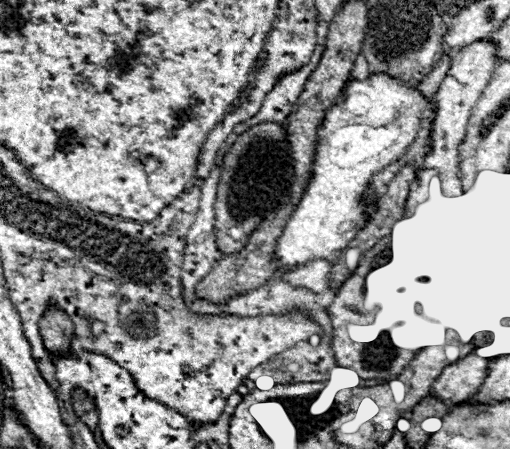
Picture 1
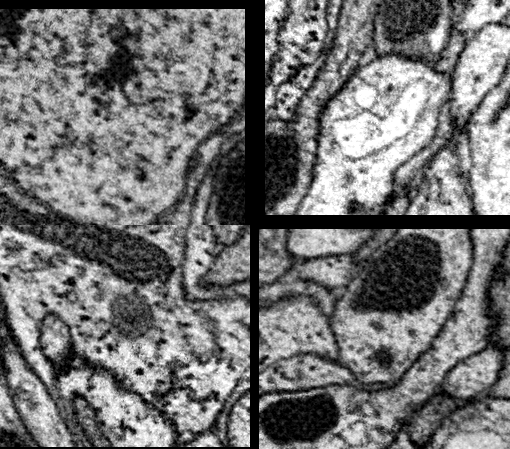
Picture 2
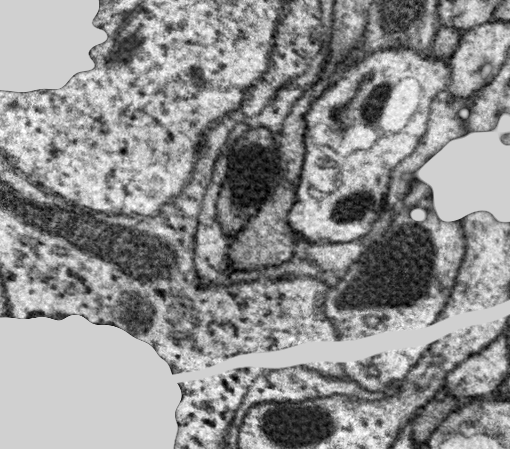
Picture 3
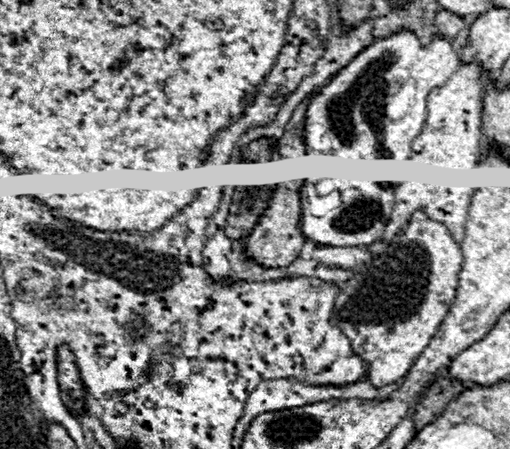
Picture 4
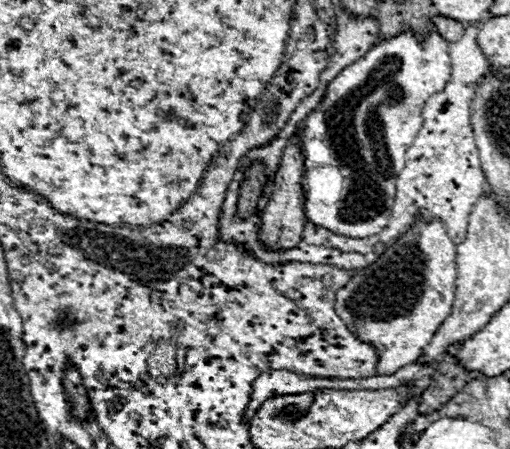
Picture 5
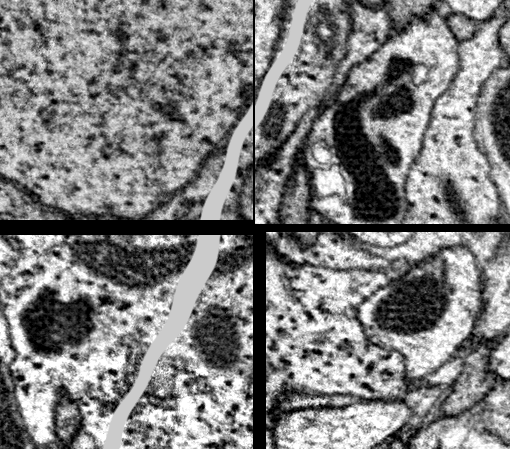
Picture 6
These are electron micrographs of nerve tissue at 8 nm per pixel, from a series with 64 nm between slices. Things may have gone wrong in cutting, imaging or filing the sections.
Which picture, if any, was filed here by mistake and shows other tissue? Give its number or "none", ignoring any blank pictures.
none

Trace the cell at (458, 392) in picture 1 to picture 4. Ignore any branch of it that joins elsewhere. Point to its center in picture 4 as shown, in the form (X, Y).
(498, 357)

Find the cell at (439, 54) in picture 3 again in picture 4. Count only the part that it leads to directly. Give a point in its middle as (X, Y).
(450, 27)

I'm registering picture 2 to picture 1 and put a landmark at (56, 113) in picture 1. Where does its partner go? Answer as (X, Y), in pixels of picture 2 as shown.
(46, 122)

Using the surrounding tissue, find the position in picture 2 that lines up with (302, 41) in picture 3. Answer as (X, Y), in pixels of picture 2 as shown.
(312, 37)

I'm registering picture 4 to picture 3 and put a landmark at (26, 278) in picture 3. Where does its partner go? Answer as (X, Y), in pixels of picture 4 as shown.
(28, 297)

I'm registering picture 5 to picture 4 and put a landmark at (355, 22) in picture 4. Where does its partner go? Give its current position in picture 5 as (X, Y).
(355, 31)

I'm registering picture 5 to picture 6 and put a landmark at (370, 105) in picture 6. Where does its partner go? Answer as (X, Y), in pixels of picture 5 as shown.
(362, 103)

